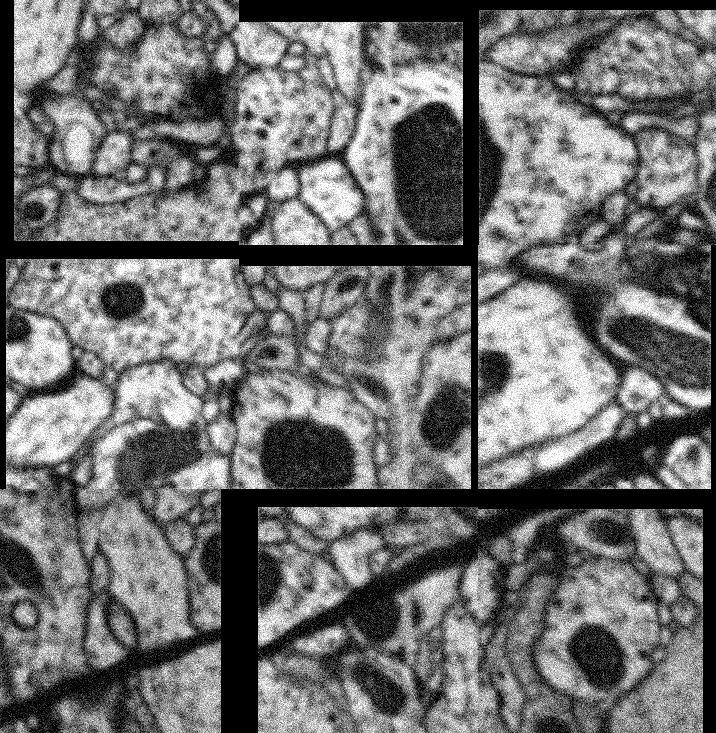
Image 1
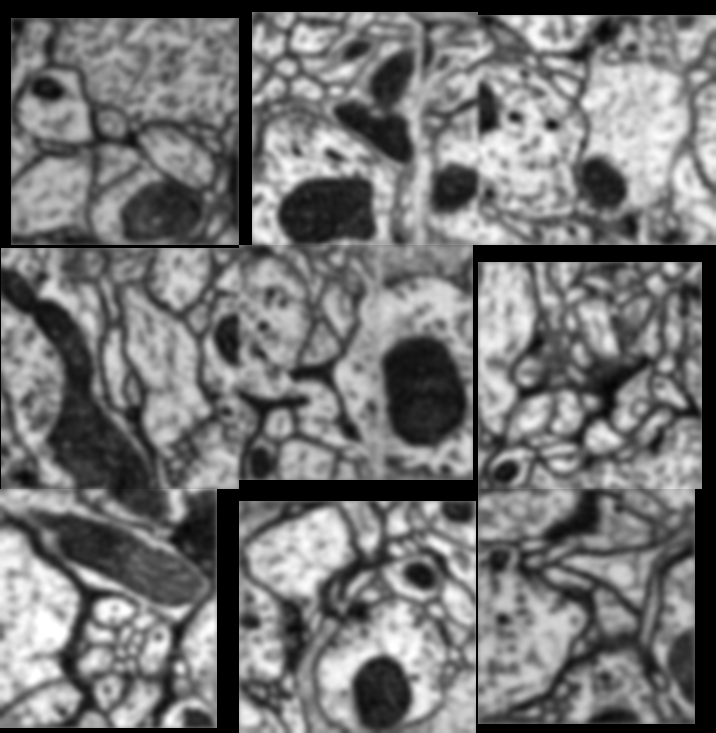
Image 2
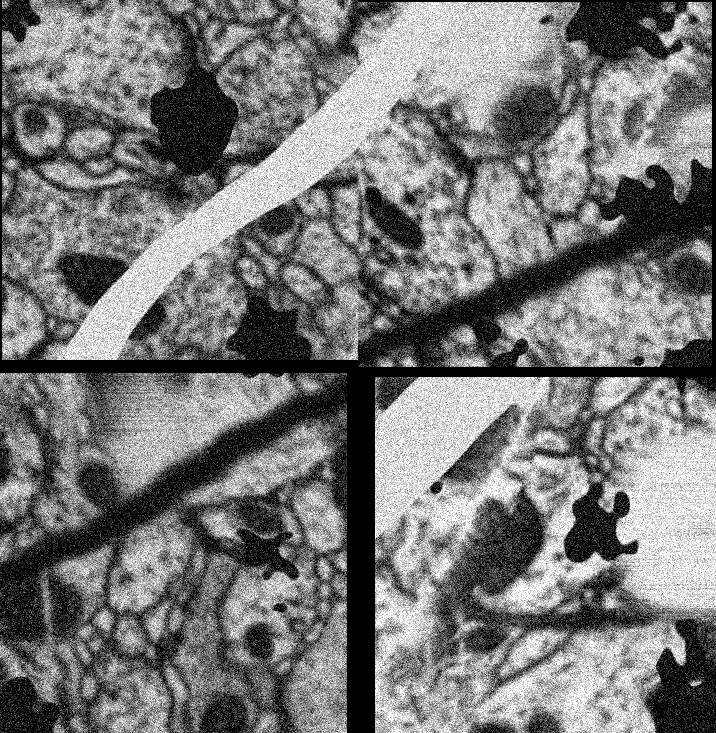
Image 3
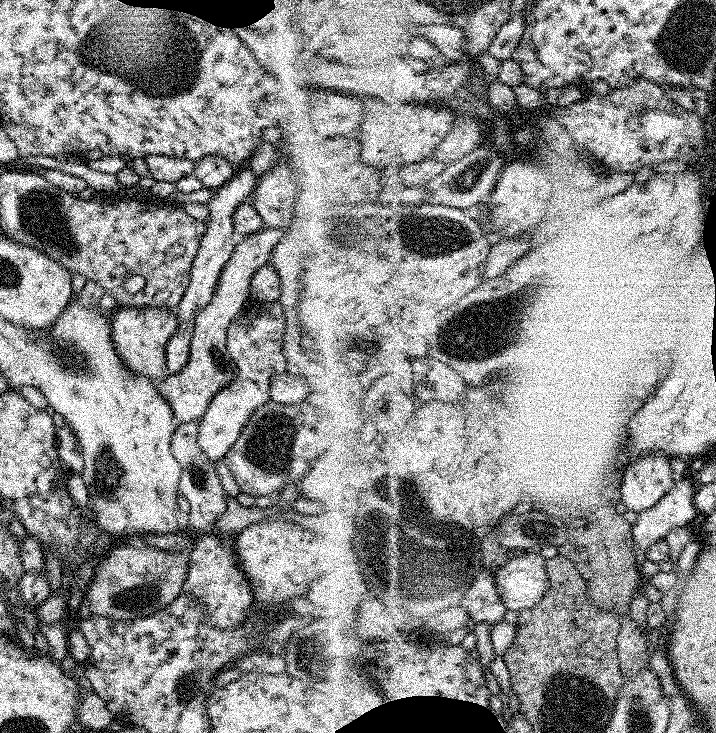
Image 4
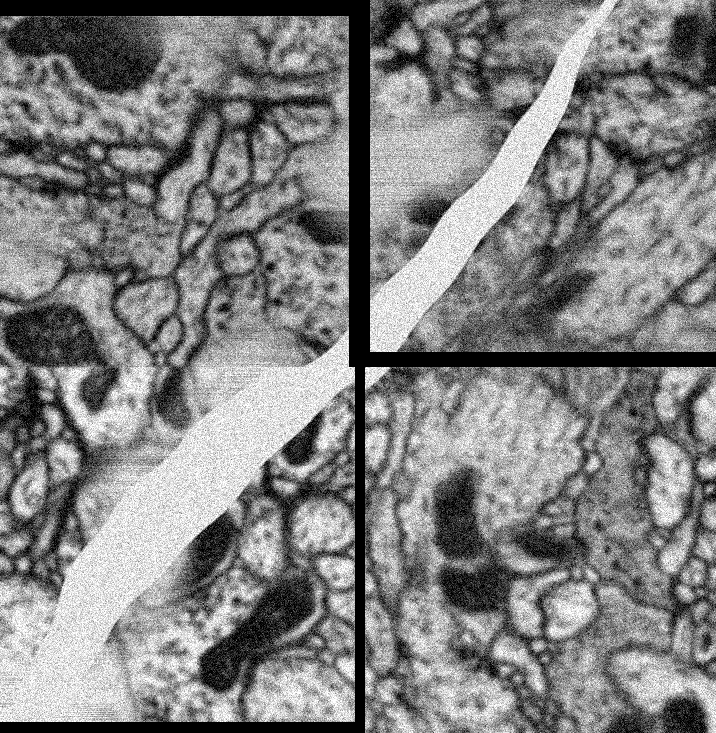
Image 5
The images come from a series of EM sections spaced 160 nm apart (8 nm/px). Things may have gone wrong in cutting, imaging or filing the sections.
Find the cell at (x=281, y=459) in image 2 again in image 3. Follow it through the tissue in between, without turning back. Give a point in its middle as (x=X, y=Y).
(x=319, y=249)

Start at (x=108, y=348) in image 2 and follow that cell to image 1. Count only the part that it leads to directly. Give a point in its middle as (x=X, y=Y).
(x=104, y=653)

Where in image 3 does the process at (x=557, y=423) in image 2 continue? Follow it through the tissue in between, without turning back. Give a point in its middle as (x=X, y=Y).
(x=94, y=141)

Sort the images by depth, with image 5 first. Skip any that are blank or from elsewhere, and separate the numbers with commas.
5, 4, 3, 1, 2

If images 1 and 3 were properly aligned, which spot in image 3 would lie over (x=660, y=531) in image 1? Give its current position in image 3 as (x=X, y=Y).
(x=332, y=528)

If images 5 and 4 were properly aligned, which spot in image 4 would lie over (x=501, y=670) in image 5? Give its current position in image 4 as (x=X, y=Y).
(x=458, y=646)

